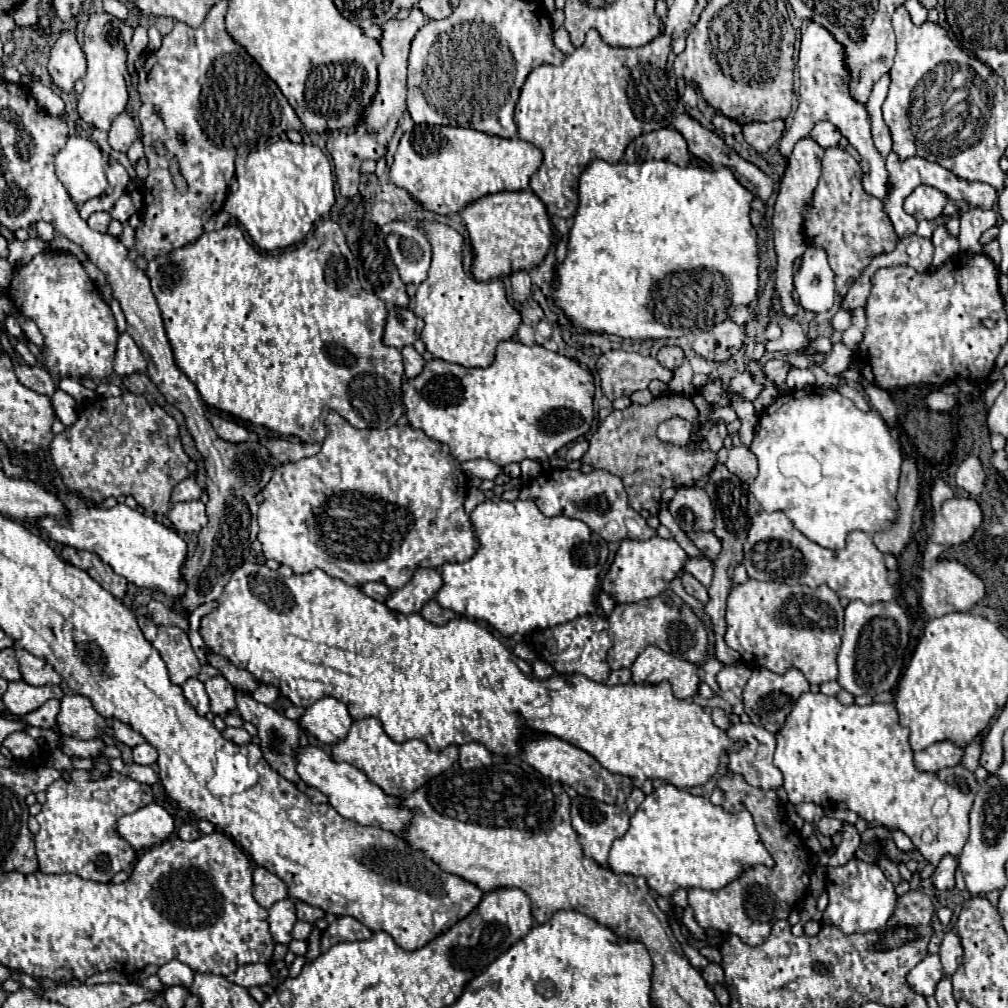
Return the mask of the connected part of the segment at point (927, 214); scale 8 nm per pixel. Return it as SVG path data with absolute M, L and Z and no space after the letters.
M917 186L905 198L905 212L915 216L917 220L935 220L941 216L947 196L931 186Z

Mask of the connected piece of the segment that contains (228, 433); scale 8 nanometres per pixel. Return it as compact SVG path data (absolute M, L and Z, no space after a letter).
M213 414L213 416L211 416L211 424L213 424L215 432L217 432L223 440L227 440L227 442L245 442L245 440L249 438L249 432L247 432L243 426L239 426L239 424L233 422L233 420L225 420L225 418L221 418L219 414Z

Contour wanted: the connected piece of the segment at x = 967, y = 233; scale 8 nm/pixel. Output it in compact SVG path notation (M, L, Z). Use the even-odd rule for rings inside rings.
M969 208L965 214L961 214L961 252L981 252L979 234L983 234L987 228L997 224L997 212L995 210L981 210L981 208Z

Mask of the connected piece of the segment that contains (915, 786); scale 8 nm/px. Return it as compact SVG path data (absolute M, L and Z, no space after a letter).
M801 694L799 700L795 702L793 710L787 714L783 726L777 730L777 748L775 748L775 756L773 756L773 764L781 770L783 774L783 788L787 790L787 800L793 802L793 804L801 804L801 802L813 802L813 804L819 804L823 808L835 808L835 810L851 810L851 812L857 812L859 818L863 818L865 822L877 822L877 826L883 826L887 830L901 830L903 834L907 834L911 838L911 842L915 844L915 848L923 854L925 860L929 860L931 864L937 864L945 854L953 854L957 856L965 842L967 842L967 836L969 836L969 812L971 812L971 806L973 806L973 800L975 800L975 794L979 790L979 784L973 776L971 770L967 770L963 764L957 764L953 768L943 768L943 770L937 770L937 772L921 772L917 770L915 762L913 762L913 750L909 748L909 742L907 742L907 734L909 730L907 728L901 728L897 724L897 710L893 704L869 704L869 706L857 706L857 704L851 704L851 706L843 706L835 696L825 696L825 694Z

